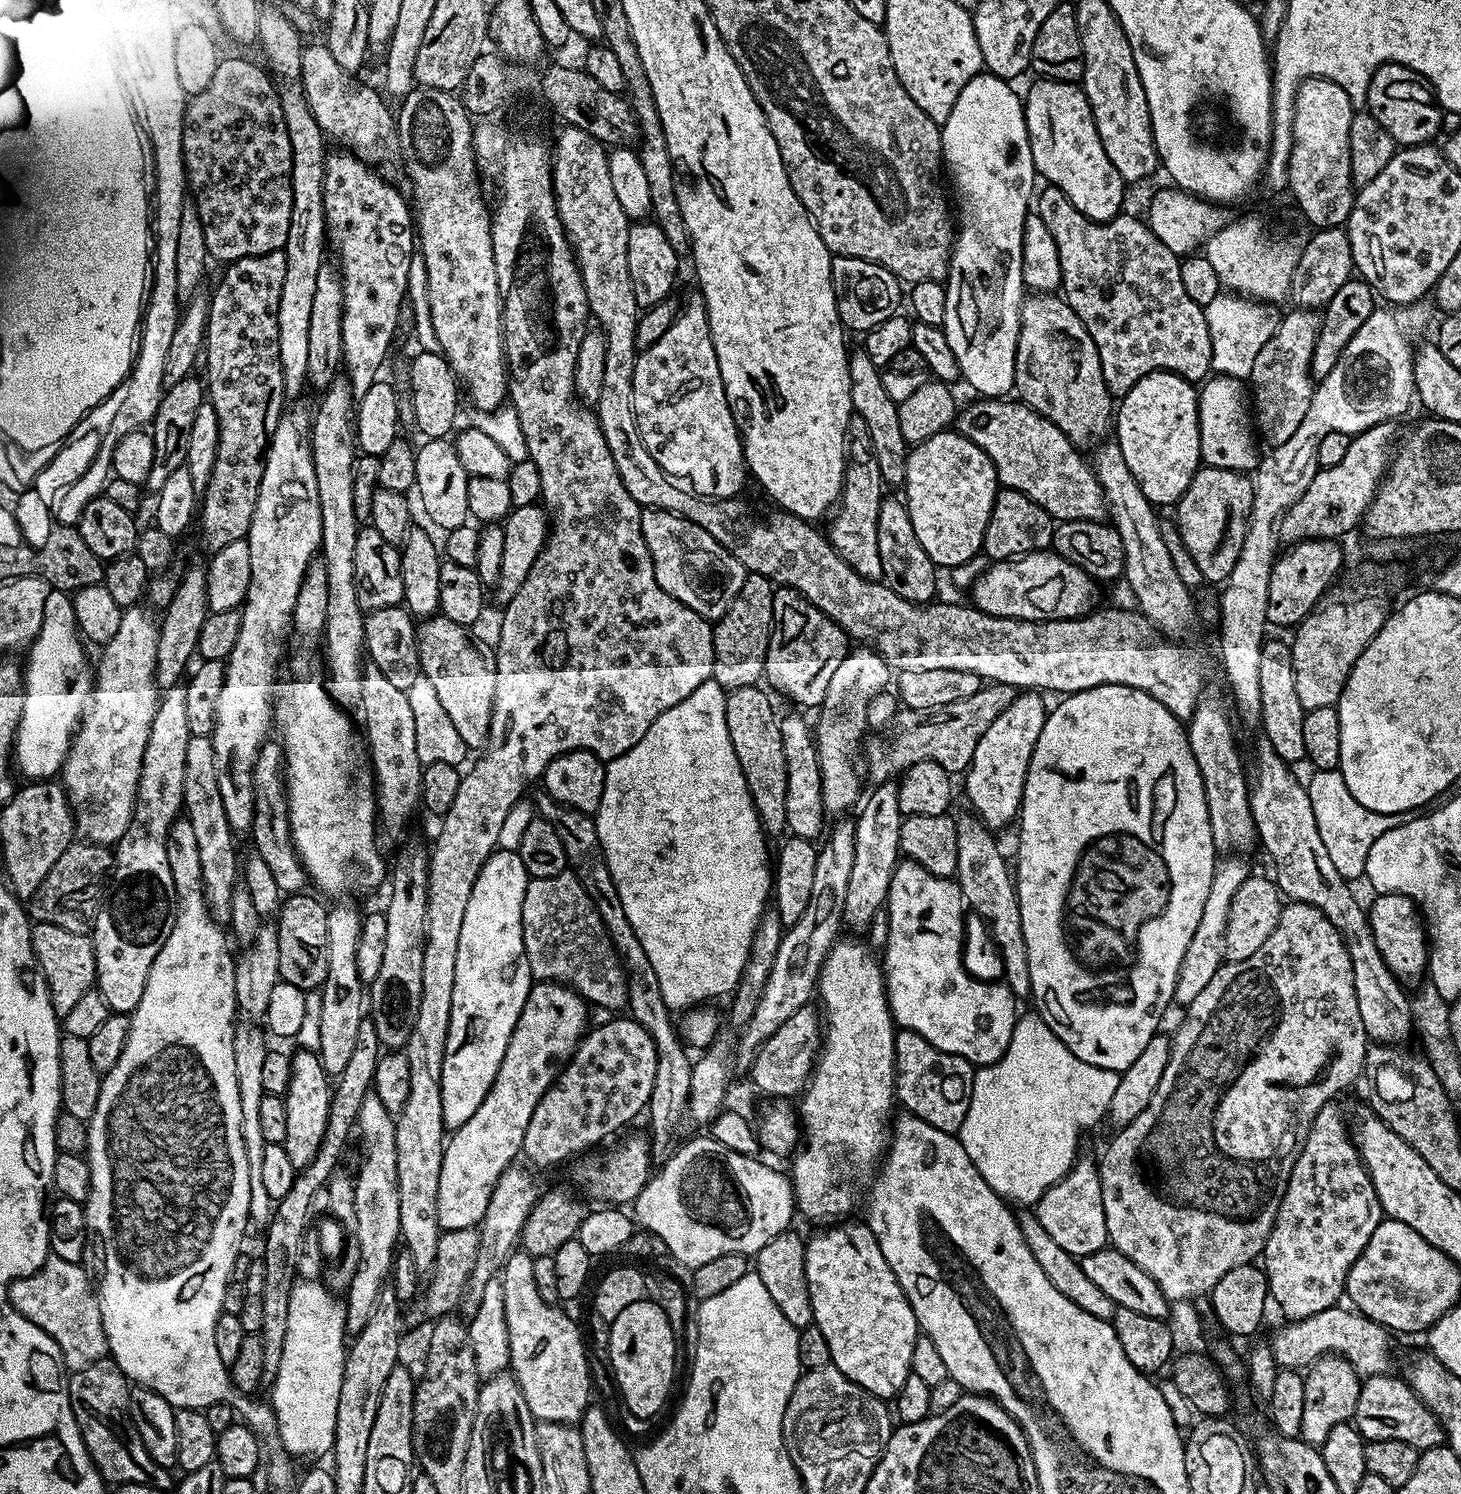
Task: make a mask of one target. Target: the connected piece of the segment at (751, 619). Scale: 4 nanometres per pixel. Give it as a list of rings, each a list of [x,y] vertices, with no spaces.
[[[748,572],[742,582],[742,590],[738,590],[726,614],[722,614],[722,618],[715,621],[712,629],[714,642],[712,679],[721,684],[724,689],[731,690],[761,683],[774,622],[775,597],[776,588],[771,580],[757,572]]]

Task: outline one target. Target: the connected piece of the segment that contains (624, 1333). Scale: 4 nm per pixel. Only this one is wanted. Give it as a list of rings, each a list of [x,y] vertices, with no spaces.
[[[647,1298],[626,1306],[618,1318],[607,1325],[608,1360],[620,1387],[624,1404],[640,1420],[656,1416],[668,1400],[672,1379],[676,1376],[676,1344],[678,1338],[662,1314],[662,1306]]]

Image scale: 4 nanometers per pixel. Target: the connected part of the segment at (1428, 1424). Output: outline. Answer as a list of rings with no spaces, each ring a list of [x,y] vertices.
[[[1392,1375],[1370,1376],[1361,1383],[1354,1417],[1356,1429],[1365,1441],[1397,1440],[1418,1450],[1441,1447],[1445,1438],[1440,1420],[1434,1418],[1432,1411],[1416,1397],[1407,1380]]]

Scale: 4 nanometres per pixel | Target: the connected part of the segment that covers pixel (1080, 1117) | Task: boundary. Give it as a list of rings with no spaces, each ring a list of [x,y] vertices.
[[[1038,1014],[1032,1016],[1021,1015],[1017,1019],[1012,1037],[1010,1038],[1010,1046],[1006,1046],[1006,1054],[1002,1054],[1002,1058],[993,1064],[985,1064],[975,1069],[972,1077],[972,1093],[970,1094],[970,1106],[966,1110],[966,1118],[962,1122],[959,1130],[959,1138],[962,1146],[966,1150],[966,1154],[970,1154],[970,1162],[974,1162],[974,1166],[978,1166],[978,1174],[982,1174],[982,1178],[986,1178],[986,1182],[993,1190],[1004,1197],[1005,1201],[1011,1202],[1013,1205],[1024,1204],[1020,1206],[1034,1206],[1042,1198],[1051,1184],[1057,1184],[1068,1169],[1076,1163],[1078,1159],[1078,1151],[1076,1147],[1080,1144],[1080,1132],[1087,1130],[1091,1124],[1096,1124],[1099,1120],[1103,1121],[1108,1115],[1108,1107],[1110,1106],[1110,1098],[1114,1098],[1114,1090],[1118,1087],[1120,1081],[1120,1073],[1114,1070],[1106,1070],[1098,1066],[1090,1066],[1090,1062],[1082,1062],[1076,1055],[1068,1049],[1063,1042],[1054,1034],[1054,1030],[1050,1030],[1050,1026],[1046,1026],[1046,1022]]]

